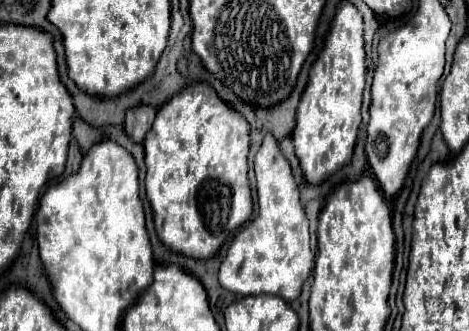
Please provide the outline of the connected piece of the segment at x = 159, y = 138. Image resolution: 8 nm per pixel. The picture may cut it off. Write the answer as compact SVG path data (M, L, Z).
M191 83L173 95L155 117L145 141L145 189L159 239L193 259L209 259L229 233L251 215L247 181L249 123L203 83Z

